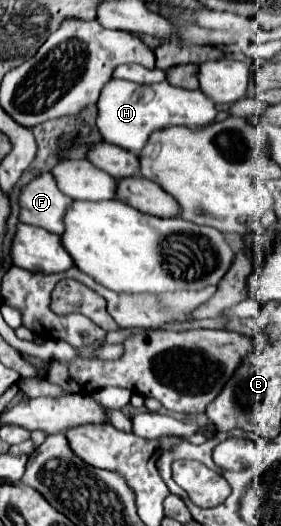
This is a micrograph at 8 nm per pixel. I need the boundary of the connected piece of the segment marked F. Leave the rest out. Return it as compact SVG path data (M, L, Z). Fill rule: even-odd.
M49 172L39 174L21 188L19 222L63 234L63 214L73 200L65 196Z

